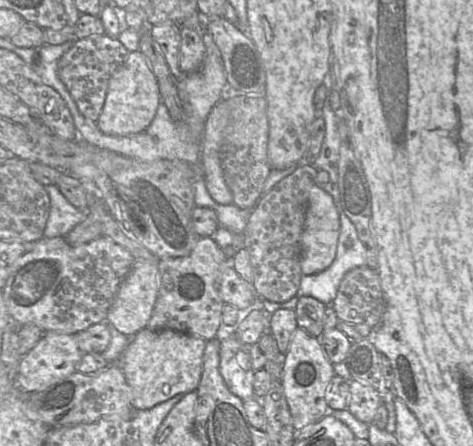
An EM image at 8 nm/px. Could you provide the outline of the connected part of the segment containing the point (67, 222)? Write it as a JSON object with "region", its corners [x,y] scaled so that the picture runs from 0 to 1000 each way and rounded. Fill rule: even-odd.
{"region":[[[97,415],[95,424],[106,446],[106,478],[93,529],[95,534],[135,531],[178,493],[182,478],[154,462],[118,415]]]}

